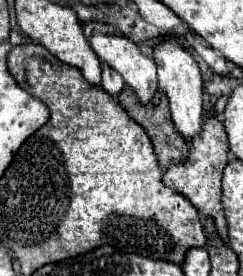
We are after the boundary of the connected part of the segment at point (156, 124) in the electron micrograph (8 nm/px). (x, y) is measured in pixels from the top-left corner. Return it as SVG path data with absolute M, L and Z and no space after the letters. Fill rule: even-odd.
M125 87L119 93L119 103L147 131L147 135L153 141L157 161L163 169L167 169L171 163L183 161L187 157L189 143L181 137L181 133L175 129L175 125L171 121L169 101L167 101L165 93L157 91L149 105L141 105L137 95L131 91L131 87Z

